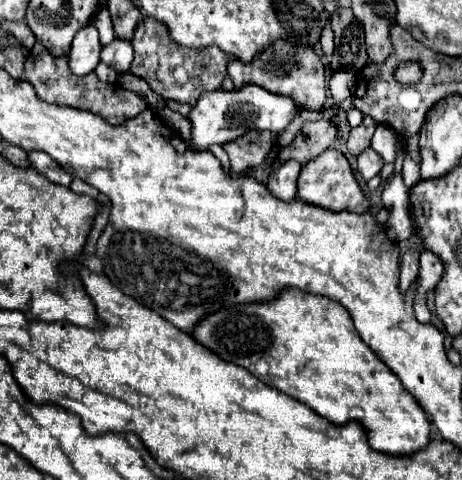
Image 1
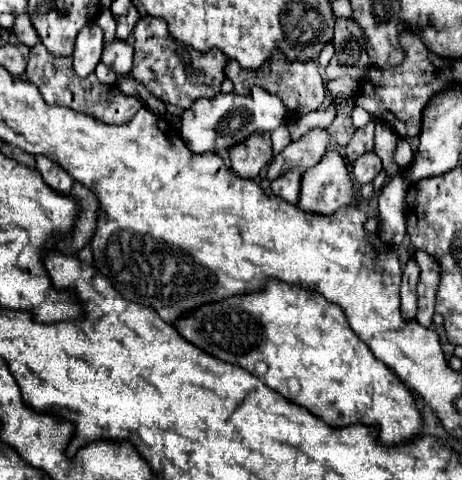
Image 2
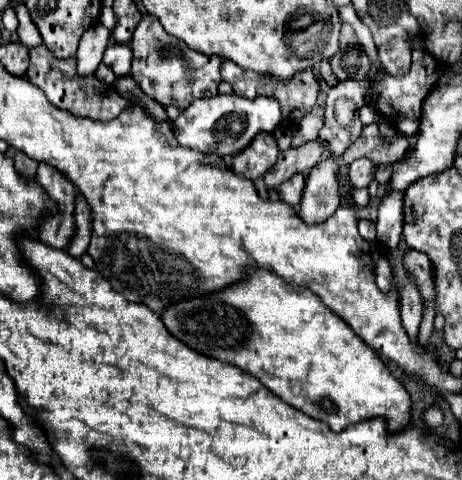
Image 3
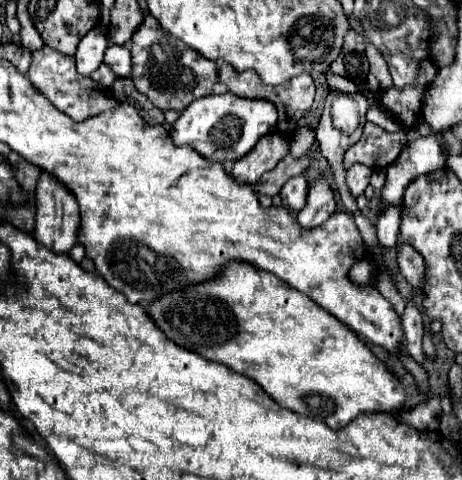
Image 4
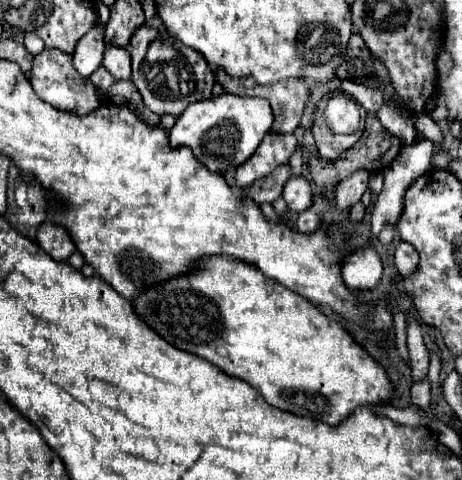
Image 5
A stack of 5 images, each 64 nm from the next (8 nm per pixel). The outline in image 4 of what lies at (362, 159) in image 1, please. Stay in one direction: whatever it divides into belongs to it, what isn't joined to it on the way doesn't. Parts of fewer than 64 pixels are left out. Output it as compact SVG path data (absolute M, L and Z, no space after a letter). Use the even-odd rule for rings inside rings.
M354 164L348 174L346 174L346 184L348 184L348 190L354 198L358 198L360 194L364 194L366 186L370 184L370 176L372 176L372 170L364 164Z

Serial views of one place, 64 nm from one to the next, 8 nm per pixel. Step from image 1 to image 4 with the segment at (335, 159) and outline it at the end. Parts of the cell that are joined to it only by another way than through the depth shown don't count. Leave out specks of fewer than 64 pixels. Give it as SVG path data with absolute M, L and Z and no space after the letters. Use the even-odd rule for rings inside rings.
M320 176L308 190L308 202L298 212L298 224L302 228L318 228L324 224L332 214L336 212L336 200L334 192L326 180L326 176Z

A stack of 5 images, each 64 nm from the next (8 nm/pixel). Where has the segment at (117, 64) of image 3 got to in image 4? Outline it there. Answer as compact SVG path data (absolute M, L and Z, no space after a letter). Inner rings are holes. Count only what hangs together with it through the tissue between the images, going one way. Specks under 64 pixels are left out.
M110 46L104 54L104 64L118 76L128 78L130 76L130 52L126 46Z

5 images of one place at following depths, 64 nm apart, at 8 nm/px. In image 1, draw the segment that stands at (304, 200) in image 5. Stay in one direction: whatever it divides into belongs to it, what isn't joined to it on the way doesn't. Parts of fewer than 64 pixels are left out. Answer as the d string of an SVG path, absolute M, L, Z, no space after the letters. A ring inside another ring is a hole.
M294 160L284 164L282 168L278 168L270 180L268 180L268 190L288 202L288 200L294 200L296 198L296 180L298 180L298 174L300 174L300 164L296 164Z

